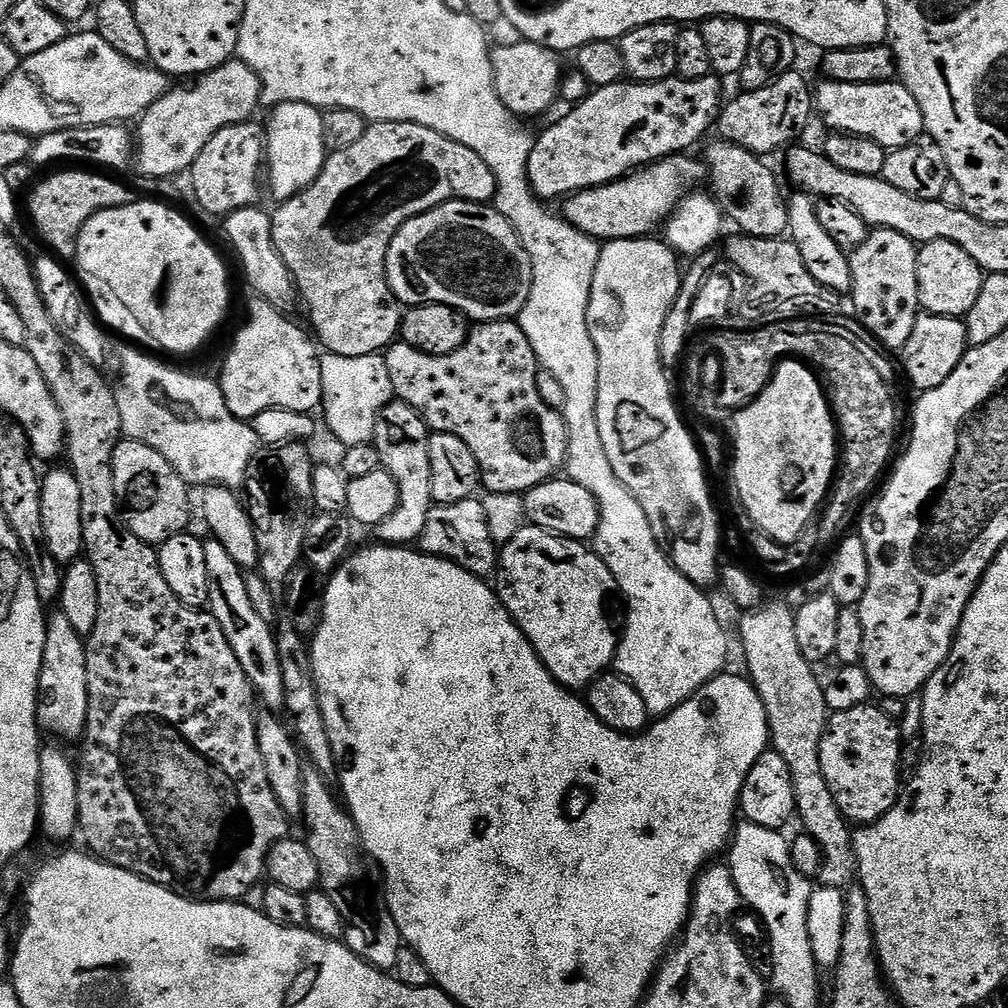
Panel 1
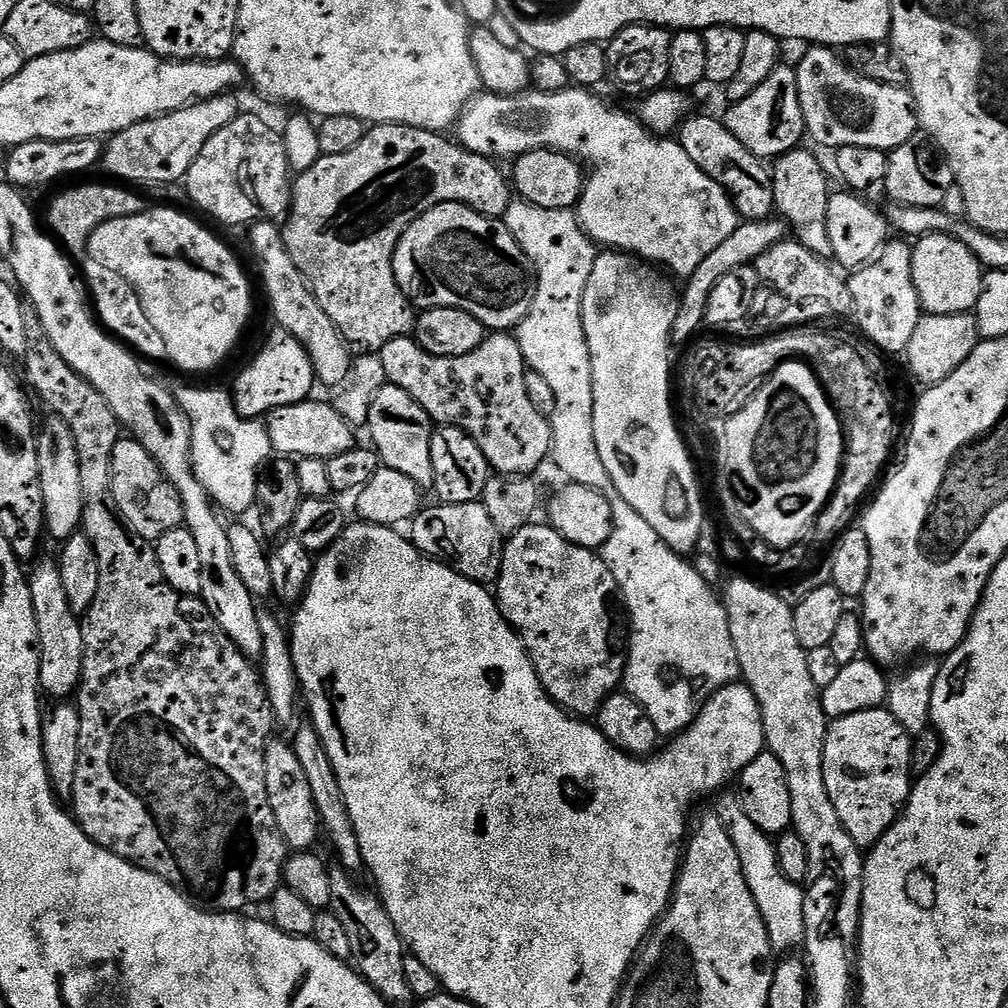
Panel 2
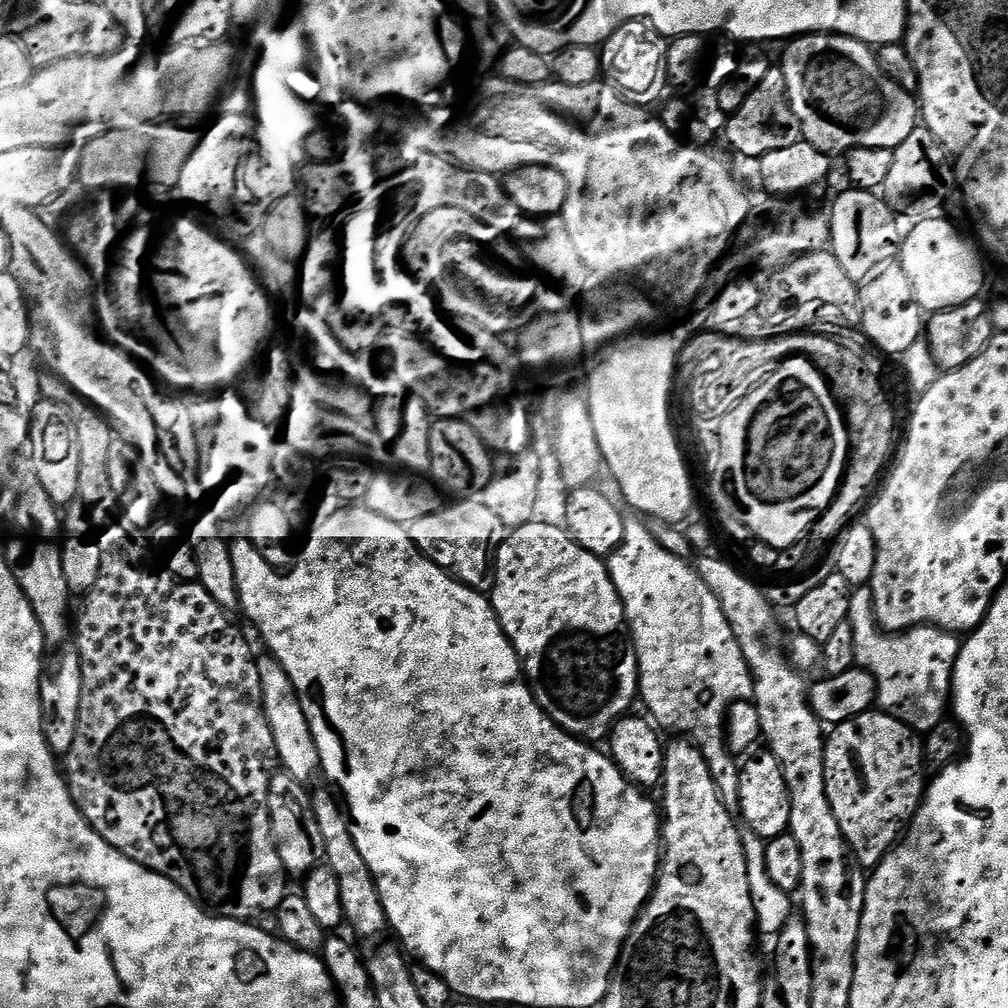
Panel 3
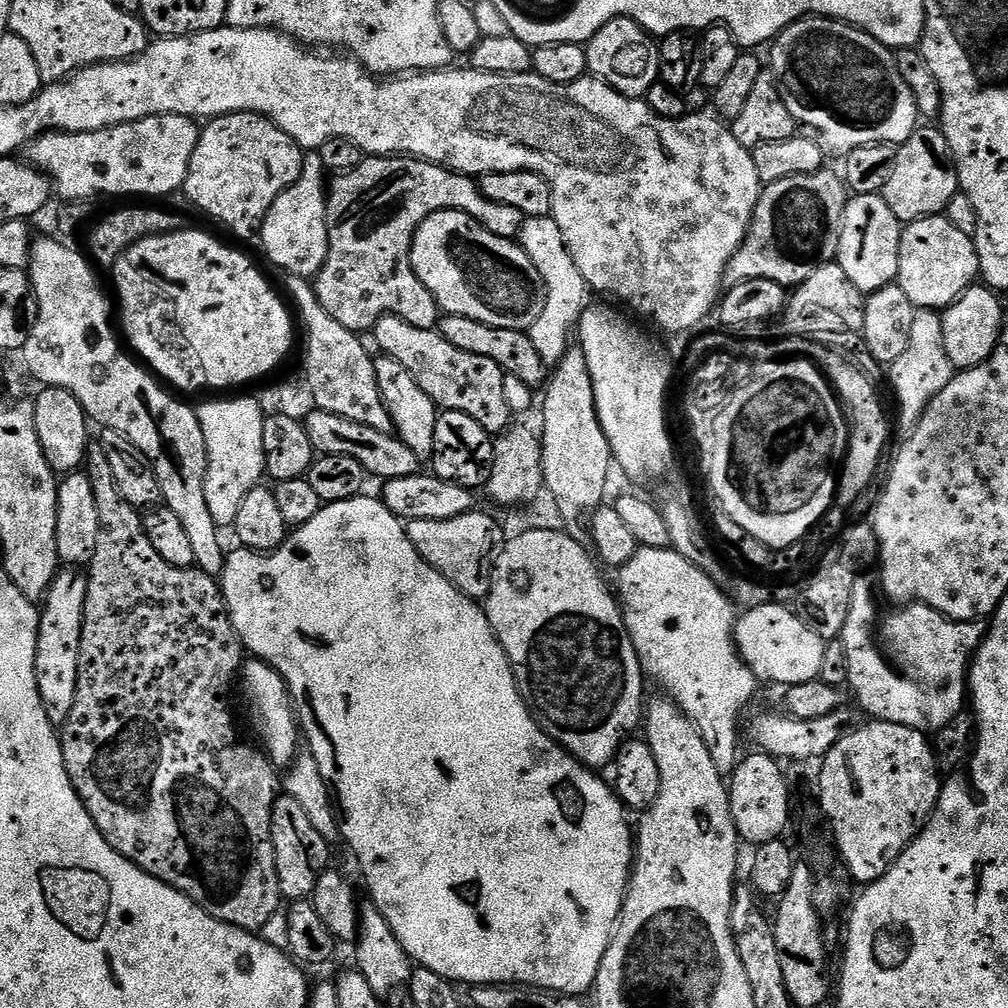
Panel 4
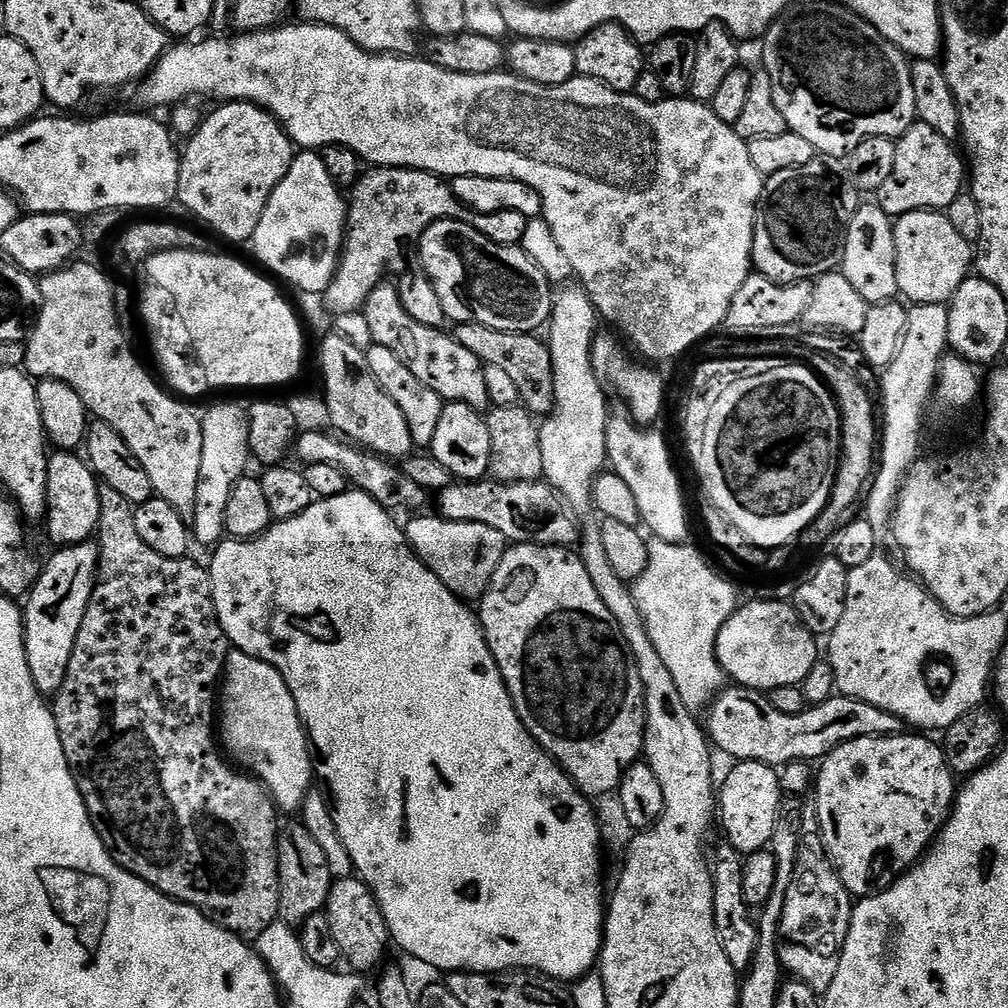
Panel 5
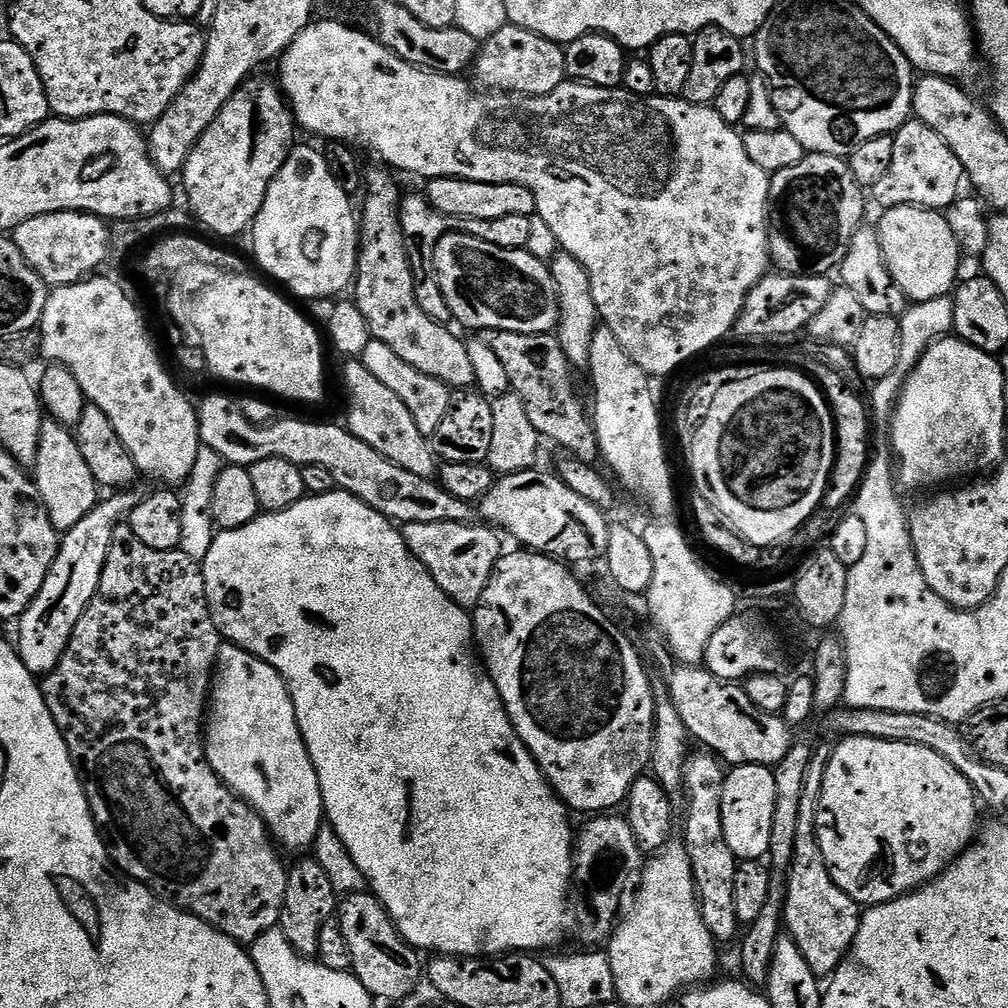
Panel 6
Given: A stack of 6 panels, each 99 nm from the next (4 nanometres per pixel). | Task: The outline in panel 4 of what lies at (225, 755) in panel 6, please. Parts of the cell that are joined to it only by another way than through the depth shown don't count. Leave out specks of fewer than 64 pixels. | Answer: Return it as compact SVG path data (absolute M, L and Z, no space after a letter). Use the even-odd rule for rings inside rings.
M252 658L245 663L242 669L242 688L243 684L244 700L248 703L248 716L252 719L253 730L260 735L261 741L259 740L259 743L262 745L263 751L267 752L268 759L276 765L277 769L287 769L298 755L296 743L301 743L302 740L302 732L298 727L298 717L294 711L292 693L288 690L288 683L272 667L264 663L263 660Z

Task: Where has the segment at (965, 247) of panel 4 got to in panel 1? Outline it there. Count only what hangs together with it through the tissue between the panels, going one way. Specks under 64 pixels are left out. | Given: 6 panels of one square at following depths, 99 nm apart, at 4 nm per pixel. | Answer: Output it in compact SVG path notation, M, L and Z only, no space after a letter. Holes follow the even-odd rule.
M930 240L918 251L918 290L920 306L925 313L961 318L967 316L982 290L984 277L985 273L981 272L974 258L970 258L962 246L954 246L954 242Z

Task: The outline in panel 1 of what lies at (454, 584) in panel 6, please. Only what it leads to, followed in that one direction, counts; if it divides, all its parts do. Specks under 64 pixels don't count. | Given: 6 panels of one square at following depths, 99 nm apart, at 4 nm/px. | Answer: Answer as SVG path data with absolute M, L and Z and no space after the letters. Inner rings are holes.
M476 498L433 506L418 544L427 555L454 562L481 578L491 577L498 567L498 545L490 536L486 514L481 501Z

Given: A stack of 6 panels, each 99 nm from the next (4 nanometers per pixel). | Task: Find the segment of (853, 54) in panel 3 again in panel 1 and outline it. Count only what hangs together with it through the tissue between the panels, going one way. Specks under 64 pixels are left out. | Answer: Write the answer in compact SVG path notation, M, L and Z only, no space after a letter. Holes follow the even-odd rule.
M827 78L821 81L814 88L814 108L828 130L870 138L885 150L910 146L919 136L925 135L922 110L903 83L851 84Z

